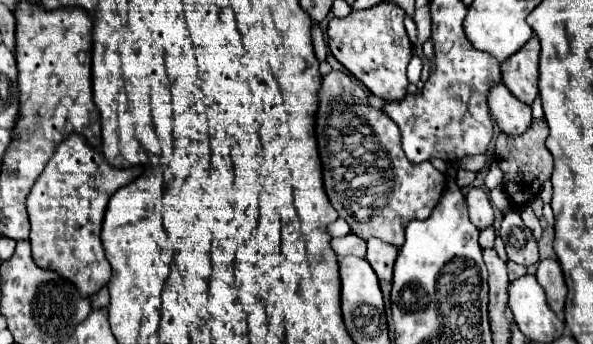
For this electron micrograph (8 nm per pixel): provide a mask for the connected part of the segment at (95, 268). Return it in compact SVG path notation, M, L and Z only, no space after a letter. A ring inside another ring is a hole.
M69 134L49 158L45 170L35 180L27 196L31 222L31 254L39 268L53 270L77 286L83 298L97 294L111 278L111 264L105 258L99 234L109 198L143 170L111 168L103 154L91 150L79 134Z

